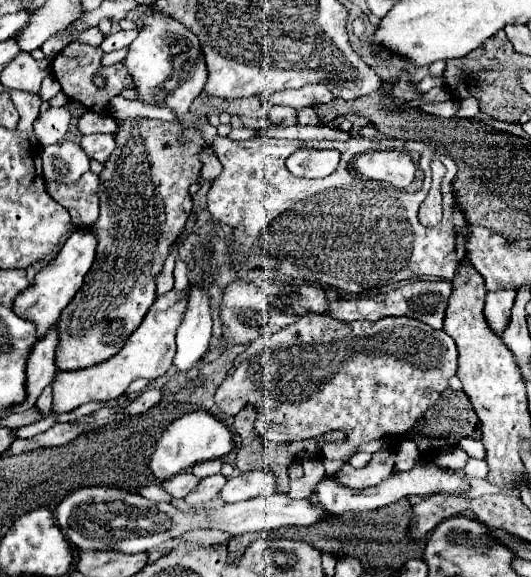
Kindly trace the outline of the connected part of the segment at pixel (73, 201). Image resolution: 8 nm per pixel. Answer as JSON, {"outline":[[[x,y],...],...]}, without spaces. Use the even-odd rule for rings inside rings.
{"outline":[[[86,172],[86,176],[78,180],[78,184],[66,186],[58,182],[46,182],[46,190],[70,212],[76,226],[92,226],[98,220],[98,184],[100,176],[94,172]]]}

